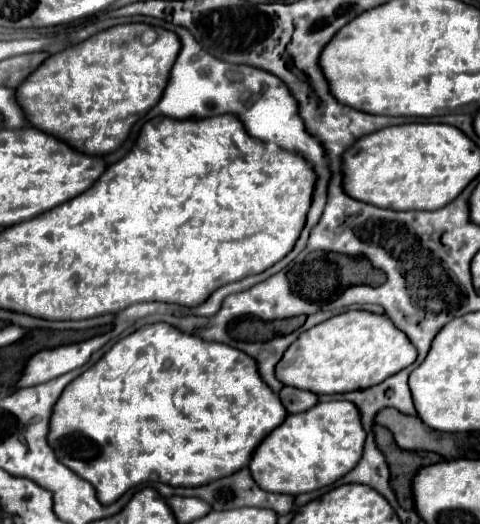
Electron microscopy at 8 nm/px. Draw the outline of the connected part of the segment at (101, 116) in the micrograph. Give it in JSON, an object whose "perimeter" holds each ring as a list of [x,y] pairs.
{"perimeter":[[[128,23],[116,25],[106,31],[92,35],[90,39],[64,49],[62,53],[50,55],[38,69],[18,87],[16,97],[22,109],[26,111],[30,123],[46,133],[64,137],[68,145],[88,155],[106,155],[116,151],[130,135],[134,123],[142,119],[162,97],[166,83],[170,79],[170,69],[180,53],[180,37],[168,29],[154,27],[158,37],[154,43],[144,45],[140,41],[142,33],[148,29],[146,23]]]}

